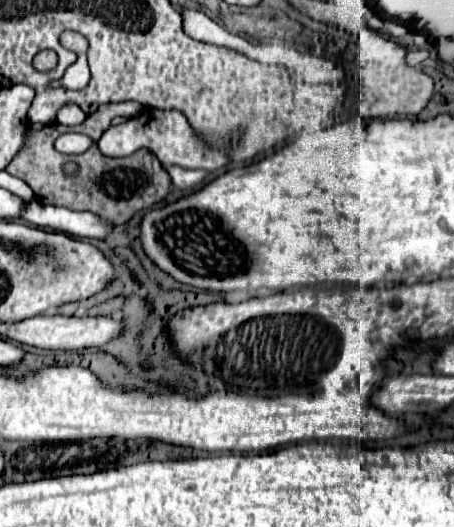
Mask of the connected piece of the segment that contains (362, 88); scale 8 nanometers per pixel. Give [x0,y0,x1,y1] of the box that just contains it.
[357,31,433,119]

